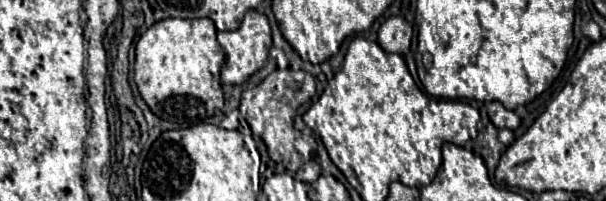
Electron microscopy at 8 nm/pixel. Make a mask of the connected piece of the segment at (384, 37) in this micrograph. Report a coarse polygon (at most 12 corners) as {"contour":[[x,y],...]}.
{"contour":[[391,16],[378,30],[378,44],[390,54],[408,54],[412,26]]}

